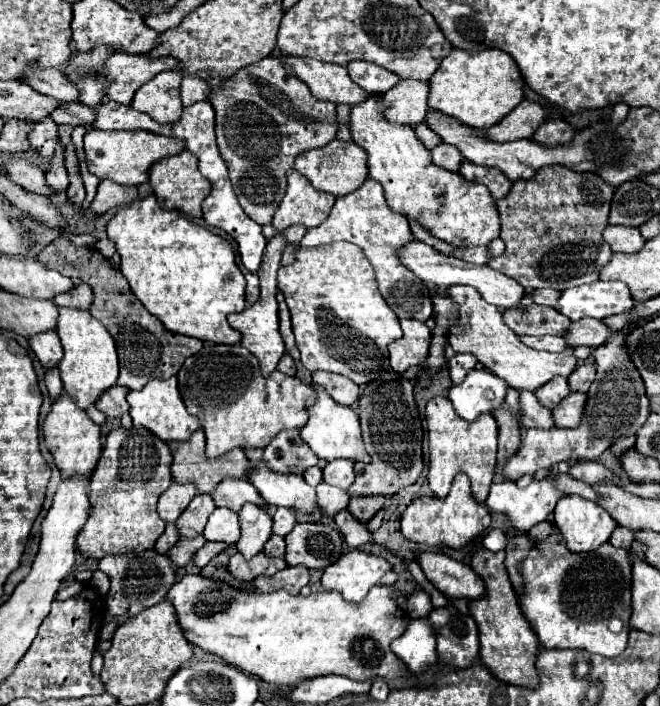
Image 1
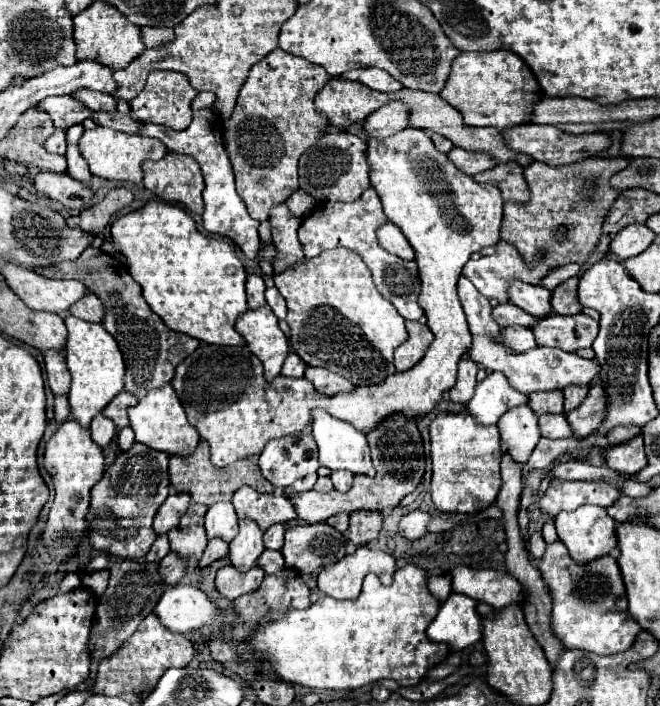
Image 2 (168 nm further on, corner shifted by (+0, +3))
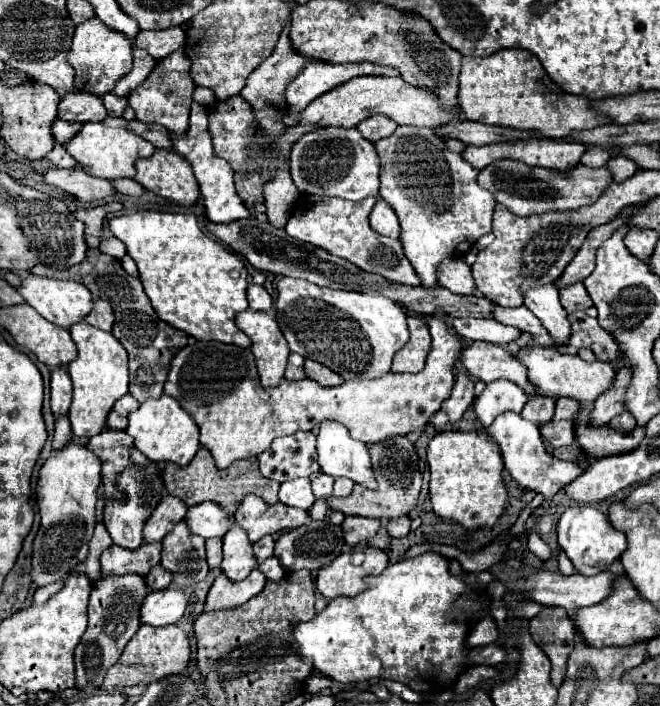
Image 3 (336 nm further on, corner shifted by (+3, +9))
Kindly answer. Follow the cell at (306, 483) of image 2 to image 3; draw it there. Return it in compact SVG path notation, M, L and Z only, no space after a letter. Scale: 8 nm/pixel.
M295 478L295 480L283 482L279 488L278 499L287 506L309 510L311 504L315 502L309 478Z

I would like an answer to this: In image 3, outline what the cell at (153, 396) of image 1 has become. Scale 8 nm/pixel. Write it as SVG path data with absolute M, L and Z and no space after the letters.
M163 394L159 400L145 400L137 412L129 416L127 432L135 438L135 448L151 462L173 462L187 466L199 450L199 430L195 420L177 404L175 398Z

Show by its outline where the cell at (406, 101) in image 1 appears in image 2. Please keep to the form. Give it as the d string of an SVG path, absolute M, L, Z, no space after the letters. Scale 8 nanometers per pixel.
M390 100L364 120L364 132L376 138L386 138L408 126L410 126L410 110L404 100Z

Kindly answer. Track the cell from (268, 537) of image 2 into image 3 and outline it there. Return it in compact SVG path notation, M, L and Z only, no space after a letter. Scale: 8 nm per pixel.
M263 536L259 542L253 544L253 556L255 556L257 564L261 564L263 560L273 556L273 546L275 546L275 542L271 536Z

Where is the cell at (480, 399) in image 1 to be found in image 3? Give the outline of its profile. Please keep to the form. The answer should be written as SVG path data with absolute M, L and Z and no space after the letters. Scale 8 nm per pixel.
M495 380L487 384L483 394L475 398L475 414L485 428L493 424L493 420L501 412L521 412L527 404L527 394L509 380Z

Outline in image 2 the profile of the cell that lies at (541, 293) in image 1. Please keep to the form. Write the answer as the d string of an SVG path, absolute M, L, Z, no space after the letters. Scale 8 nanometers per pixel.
M574 276L574 278L564 280L552 290L550 304L556 314L578 314L582 310L576 300L576 286L578 286L578 278Z

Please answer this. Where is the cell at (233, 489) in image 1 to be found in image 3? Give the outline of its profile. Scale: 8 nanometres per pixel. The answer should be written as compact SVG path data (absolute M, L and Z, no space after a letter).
M245 496L239 512L235 514L235 522L247 532L249 542L255 544L267 534L275 534L289 528L299 528L307 520L307 512L301 508L291 508L285 504L263 504L259 496Z

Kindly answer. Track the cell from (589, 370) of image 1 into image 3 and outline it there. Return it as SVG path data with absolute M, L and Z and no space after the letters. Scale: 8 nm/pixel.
M557 398L557 408L553 420L573 420L579 412L579 402L571 398Z

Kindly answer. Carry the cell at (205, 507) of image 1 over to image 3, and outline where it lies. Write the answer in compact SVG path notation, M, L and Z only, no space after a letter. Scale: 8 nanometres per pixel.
M185 522L175 524L175 528L163 538L161 566L171 572L171 586L177 590L189 590L193 584L205 580L209 564L205 560L205 540L193 536Z

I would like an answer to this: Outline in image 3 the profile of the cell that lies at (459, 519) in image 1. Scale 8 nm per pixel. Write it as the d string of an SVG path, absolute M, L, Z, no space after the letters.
M401 516L399 520L391 520L387 524L387 534L391 538L405 538L409 534L409 526L411 526L411 518L409 516Z

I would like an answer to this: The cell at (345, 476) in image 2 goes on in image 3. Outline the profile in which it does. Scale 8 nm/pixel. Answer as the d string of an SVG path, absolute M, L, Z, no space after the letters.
M337 478L335 480L335 490L333 490L333 496L337 498L345 498L353 492L353 482L347 480L347 478Z

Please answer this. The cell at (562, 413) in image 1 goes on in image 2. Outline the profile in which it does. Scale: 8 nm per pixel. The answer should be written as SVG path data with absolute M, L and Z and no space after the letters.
M600 384L590 386L588 396L582 400L582 404L570 412L566 412L566 420L574 432L576 438L584 438L586 434L592 434L598 426L600 420L606 414L606 396Z

